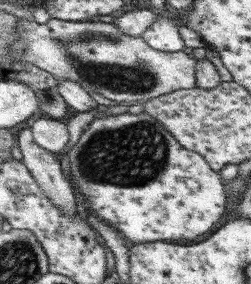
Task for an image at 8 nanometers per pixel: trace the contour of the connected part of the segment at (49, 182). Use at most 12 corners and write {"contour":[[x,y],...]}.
{"contour":[[32,128],[19,132],[24,164],[64,215],[76,194],[55,152],[41,148]]}

